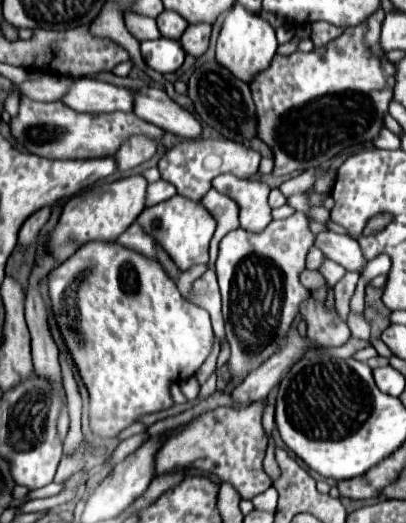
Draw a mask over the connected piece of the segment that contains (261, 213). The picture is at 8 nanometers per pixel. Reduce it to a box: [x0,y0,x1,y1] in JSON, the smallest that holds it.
[213,175,273,233]

